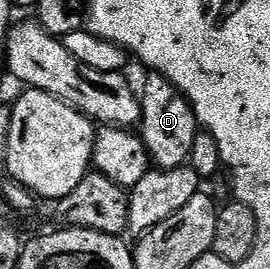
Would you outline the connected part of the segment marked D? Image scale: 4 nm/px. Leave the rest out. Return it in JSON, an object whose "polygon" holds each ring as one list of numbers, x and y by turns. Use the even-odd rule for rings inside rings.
{"polygon":[[151,72,146,81,146,90,141,90,142,120,140,135,150,152,150,160,160,169,180,169,189,162,192,155,192,143,200,131,198,117,194,114,186,94,181,93,166,77]]}

